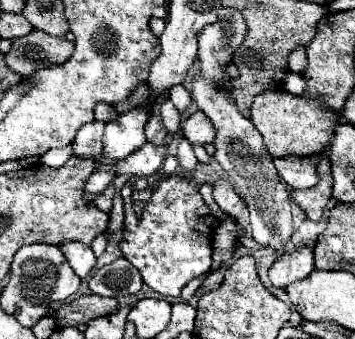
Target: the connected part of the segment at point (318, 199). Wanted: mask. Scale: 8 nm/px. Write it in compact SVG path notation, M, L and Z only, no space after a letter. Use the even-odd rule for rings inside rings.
M321 158L319 168L317 168L321 180L317 186L307 188L307 190L293 190L291 198L293 202L307 212L309 220L321 220L323 210L331 198L331 188L333 188L333 176L331 176L331 166L327 158Z

